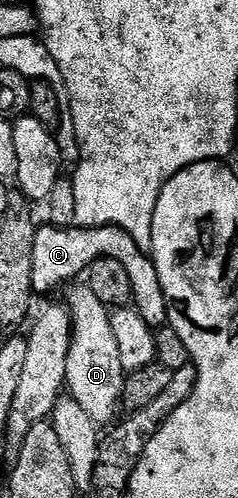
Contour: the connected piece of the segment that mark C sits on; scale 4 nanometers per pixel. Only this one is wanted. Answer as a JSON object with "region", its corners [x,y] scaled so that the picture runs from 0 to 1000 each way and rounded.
{"region":[[[168,450],[151,458],[139,488],[139,576],[151,590],[214,588],[261,572],[294,574],[311,556],[345,558],[378,542],[387,528],[424,516],[492,520],[492,528],[508,528],[525,544],[542,544],[542,560],[559,560],[567,586],[559,612],[592,641],[609,641],[609,649],[655,665],[697,655],[710,645],[710,614],[651,526],[609,506],[605,494],[559,472],[542,472],[542,464],[487,452],[357,460]]]}

